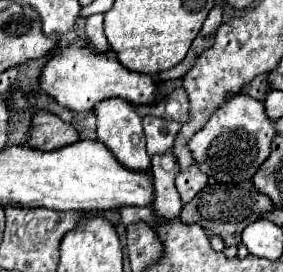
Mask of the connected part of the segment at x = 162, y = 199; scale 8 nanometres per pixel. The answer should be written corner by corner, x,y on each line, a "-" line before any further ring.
167,151
162,155
151,155
151,163
153,163
153,185
155,185
153,209
163,221
175,219
183,207
175,186
175,177
180,172
178,162
172,151

